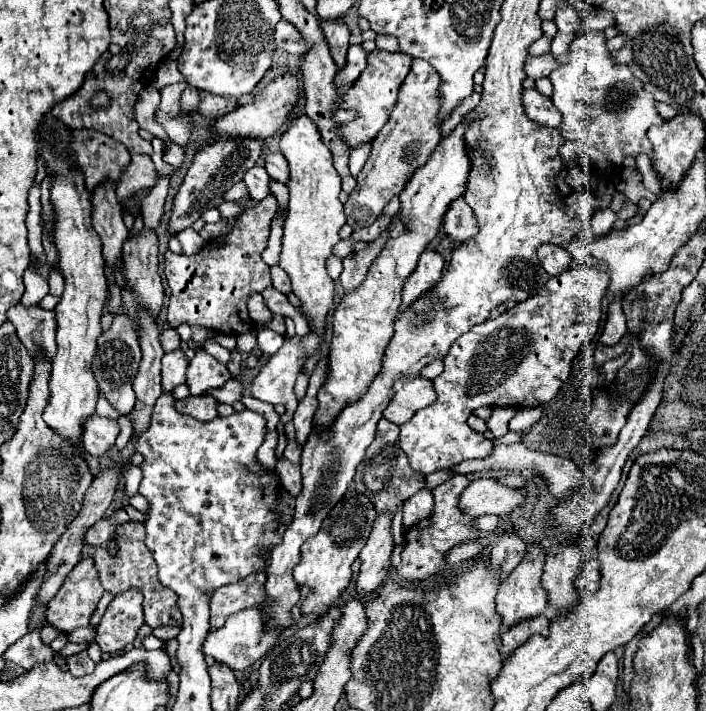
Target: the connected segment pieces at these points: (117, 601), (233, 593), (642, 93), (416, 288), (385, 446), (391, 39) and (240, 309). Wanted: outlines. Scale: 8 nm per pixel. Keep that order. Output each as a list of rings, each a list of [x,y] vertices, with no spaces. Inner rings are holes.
[[[128,589],[126,593],[114,597],[100,625],[96,627],[96,641],[102,647],[102,653],[114,655],[126,645],[134,643],[142,625],[142,595],[138,593],[138,589]]]
[[[256,571],[242,581],[224,585],[216,589],[210,597],[210,631],[220,629],[226,619],[242,609],[254,607],[264,601],[264,583],[266,571]]]
[[[604,31],[576,35],[558,61],[562,61],[562,67],[550,73],[550,81],[554,85],[552,103],[564,117],[560,127],[562,137],[582,143],[582,151],[590,155],[598,167],[620,169],[622,159],[626,157],[638,157],[640,153],[650,155],[652,143],[648,141],[646,131],[650,125],[660,125],[664,119],[656,109],[654,95],[644,89],[630,67],[612,61]]]
[[[426,249],[420,259],[418,265],[414,269],[414,273],[406,279],[404,289],[402,289],[402,311],[408,309],[416,299],[424,297],[428,293],[428,289],[432,289],[444,273],[444,259],[436,253]]]
[[[380,419],[378,429],[376,429],[376,437],[370,443],[370,447],[366,449],[364,461],[356,469],[354,489],[358,493],[366,495],[374,503],[376,513],[394,515],[398,511],[400,503],[404,499],[412,497],[422,487],[424,487],[424,477],[418,477],[418,473],[414,473],[410,469],[408,459],[406,459],[406,455],[402,453],[400,445],[398,445],[398,427],[394,423],[390,423],[388,419]]]
[[[378,35],[376,37],[376,45],[378,49],[384,49],[384,51],[398,51],[398,39],[394,35]]]
[[[268,195],[258,205],[246,209],[234,223],[228,235],[206,241],[204,249],[196,255],[174,255],[166,251],[164,255],[164,275],[170,287],[170,301],[166,309],[166,319],[170,327],[180,323],[200,325],[208,331],[220,333],[248,333],[254,331],[254,321],[248,315],[248,297],[252,293],[262,293],[272,287],[270,267],[262,261],[262,251],[266,249],[270,223],[278,203],[274,195]]]

